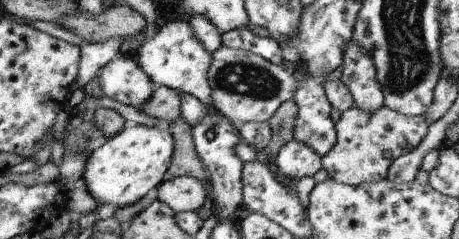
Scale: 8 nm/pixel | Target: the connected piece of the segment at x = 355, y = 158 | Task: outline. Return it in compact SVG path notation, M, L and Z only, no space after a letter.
M386 105L375 113L363 113L357 106L353 106L335 122L337 143L334 148L323 157L323 169L328 172L328 177L333 181L342 182L345 185L358 186L363 182L378 182L387 178L390 165L402 155L416 149L427 135L429 121L425 115L406 116L390 110Z

